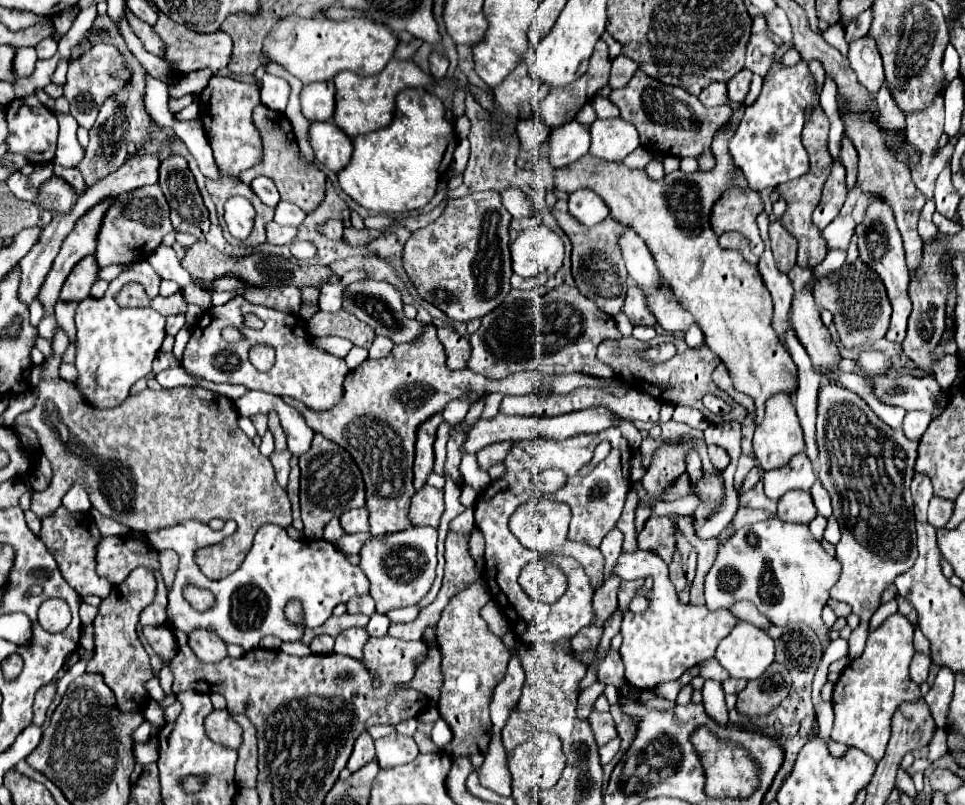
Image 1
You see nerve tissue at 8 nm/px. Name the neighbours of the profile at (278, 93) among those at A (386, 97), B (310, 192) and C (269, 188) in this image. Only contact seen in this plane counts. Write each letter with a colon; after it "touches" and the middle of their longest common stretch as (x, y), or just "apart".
A: apart
B: touches (271, 108)
C: apart

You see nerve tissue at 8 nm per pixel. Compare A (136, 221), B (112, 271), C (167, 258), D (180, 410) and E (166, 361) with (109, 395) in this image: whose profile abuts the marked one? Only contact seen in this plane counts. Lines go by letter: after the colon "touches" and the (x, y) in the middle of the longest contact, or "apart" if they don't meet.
A: touches (138, 262)
B: touches (120, 274)
C: touches (154, 269)
D: touches (94, 407)
E: touches (153, 360)

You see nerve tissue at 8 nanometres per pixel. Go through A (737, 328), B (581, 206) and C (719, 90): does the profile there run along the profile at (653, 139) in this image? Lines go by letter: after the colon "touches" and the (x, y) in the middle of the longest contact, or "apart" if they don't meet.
A: touches (718, 128)
B: apart
C: touches (709, 106)

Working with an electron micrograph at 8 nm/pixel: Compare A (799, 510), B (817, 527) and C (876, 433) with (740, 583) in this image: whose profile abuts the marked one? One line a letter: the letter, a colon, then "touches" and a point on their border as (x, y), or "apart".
A: touches (789, 523)
B: touches (812, 534)
C: touches (838, 577)

